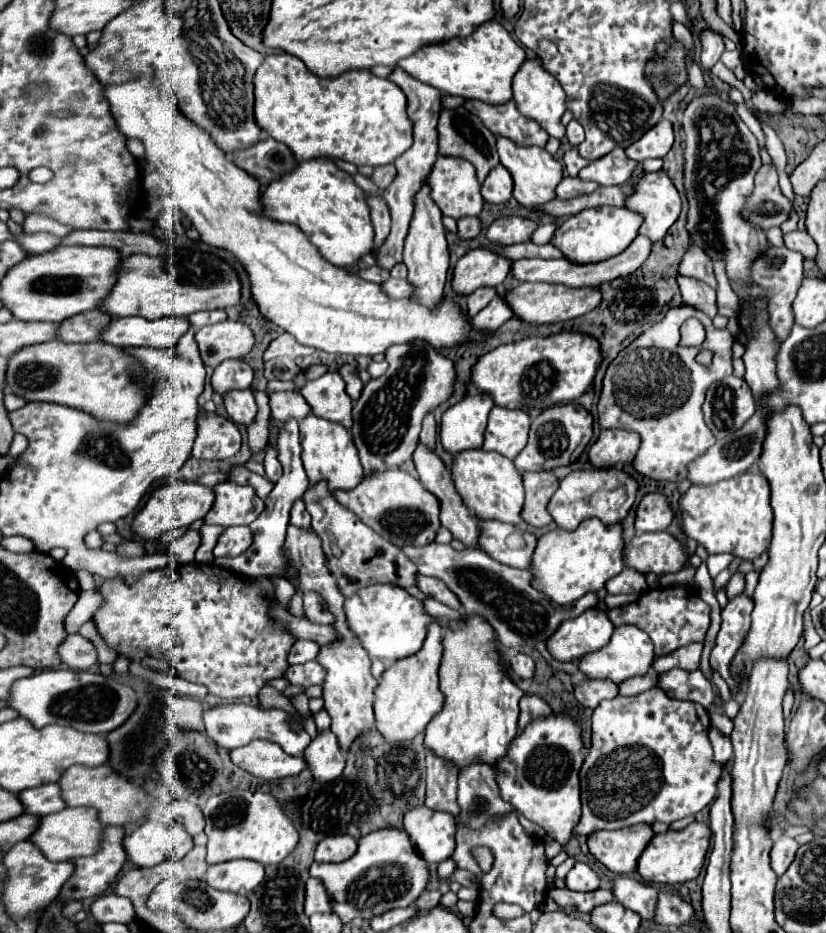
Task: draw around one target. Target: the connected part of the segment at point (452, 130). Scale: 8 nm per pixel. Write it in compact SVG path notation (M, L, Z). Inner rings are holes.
M462 106L456 110L442 110L440 122L438 122L438 138L440 138L438 154L468 160L476 168L476 176L478 176L480 184L486 180L490 170L500 164L494 134L478 120L478 116L466 112L466 108L462 108Z

